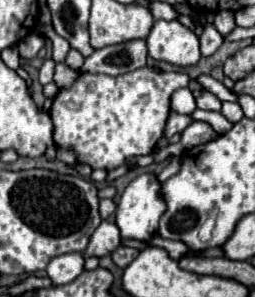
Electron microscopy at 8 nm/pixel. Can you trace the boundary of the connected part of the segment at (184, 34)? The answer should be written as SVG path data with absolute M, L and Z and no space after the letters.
M155 21L147 37L149 55L177 67L193 67L201 59L199 37L179 21Z

